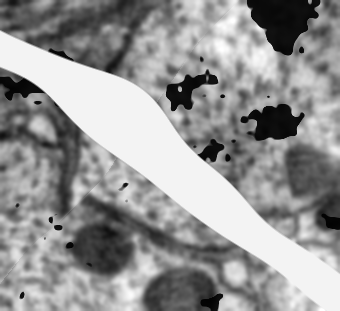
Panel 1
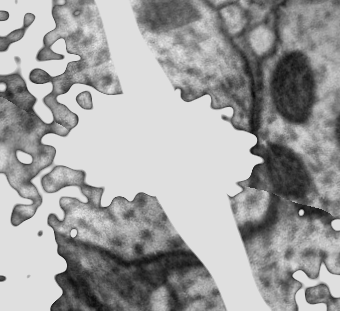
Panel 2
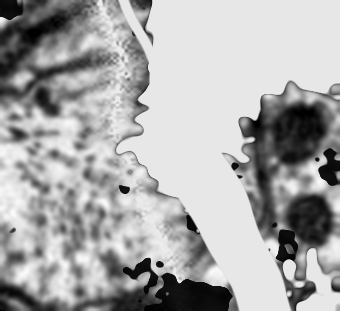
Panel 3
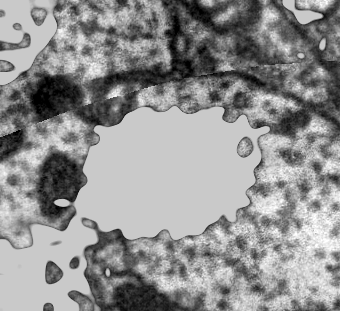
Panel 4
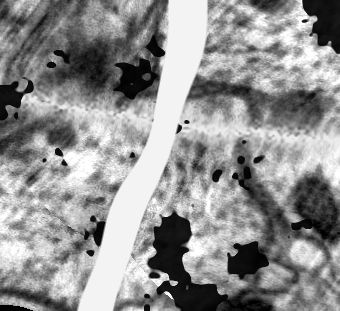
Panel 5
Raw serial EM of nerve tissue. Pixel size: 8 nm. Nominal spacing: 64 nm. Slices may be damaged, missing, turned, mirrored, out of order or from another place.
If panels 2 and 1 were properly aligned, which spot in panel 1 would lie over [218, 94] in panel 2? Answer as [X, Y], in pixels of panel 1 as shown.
[227, 170]

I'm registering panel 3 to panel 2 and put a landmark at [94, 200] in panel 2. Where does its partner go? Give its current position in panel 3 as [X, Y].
[92, 123]

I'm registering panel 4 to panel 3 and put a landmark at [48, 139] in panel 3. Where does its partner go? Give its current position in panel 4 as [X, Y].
[287, 164]

